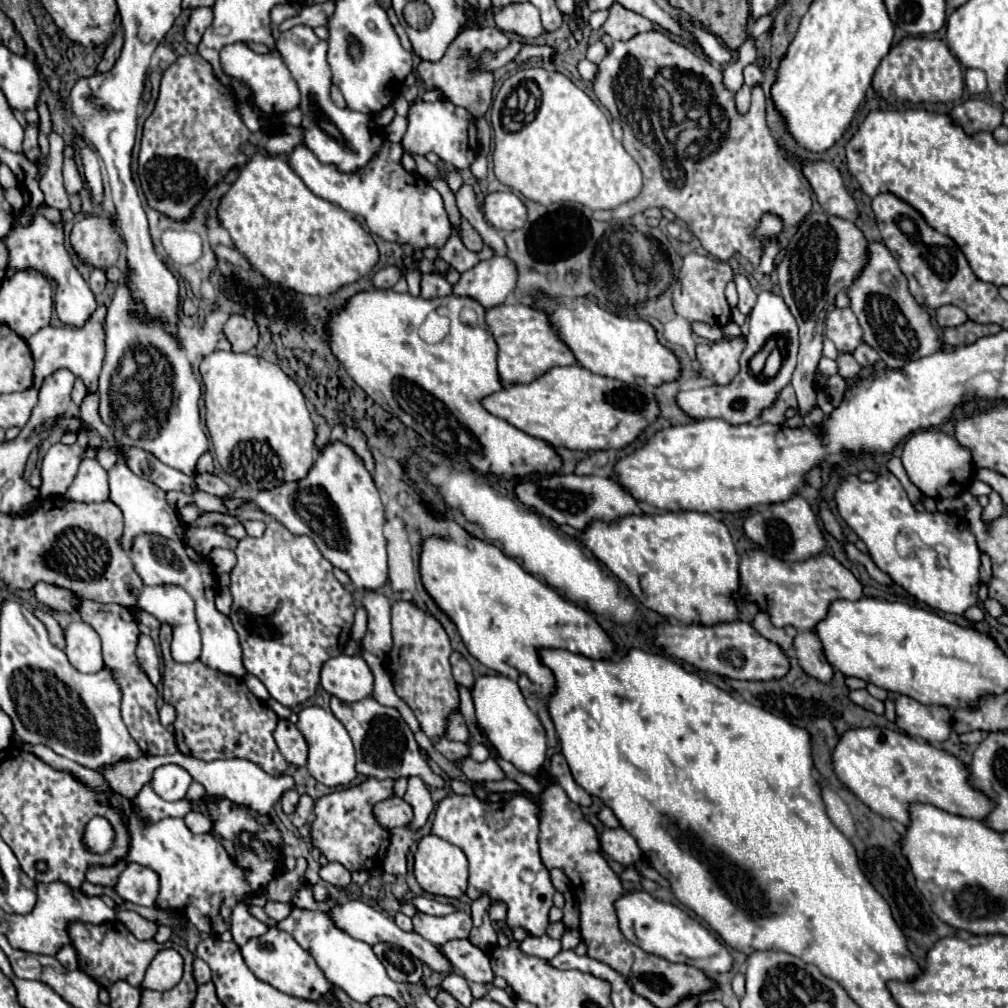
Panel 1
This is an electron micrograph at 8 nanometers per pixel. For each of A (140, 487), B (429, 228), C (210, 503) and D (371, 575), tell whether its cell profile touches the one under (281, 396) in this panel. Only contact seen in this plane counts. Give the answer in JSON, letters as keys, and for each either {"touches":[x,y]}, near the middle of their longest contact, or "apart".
{"A":"apart","B":"apart","C":"apart","D":{"touches":[291,481]}}

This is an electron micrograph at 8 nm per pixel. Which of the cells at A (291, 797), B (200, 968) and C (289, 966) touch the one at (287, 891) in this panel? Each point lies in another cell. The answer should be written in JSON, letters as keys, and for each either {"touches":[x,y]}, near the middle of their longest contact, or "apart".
{"A":"apart","B":"apart","C":"apart"}

